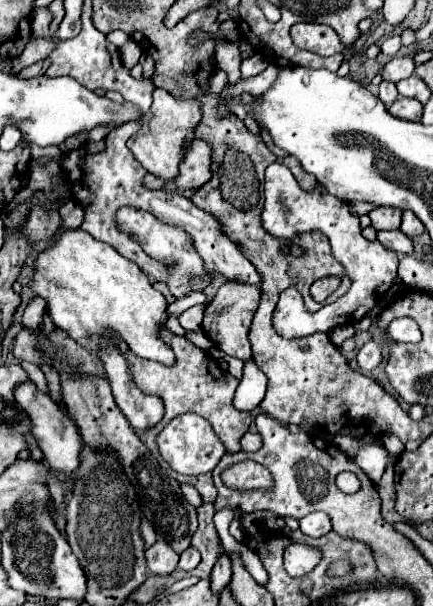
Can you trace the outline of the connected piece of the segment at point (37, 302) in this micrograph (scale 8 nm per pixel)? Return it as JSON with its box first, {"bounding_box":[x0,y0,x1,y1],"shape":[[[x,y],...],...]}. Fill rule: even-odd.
{"bounding_box":[23,298,45,330],"shape":[[[33,298],[33,300],[25,306],[23,326],[37,330],[37,328],[41,326],[41,322],[43,322],[43,316],[45,316],[45,300],[43,300],[43,298]]]}

